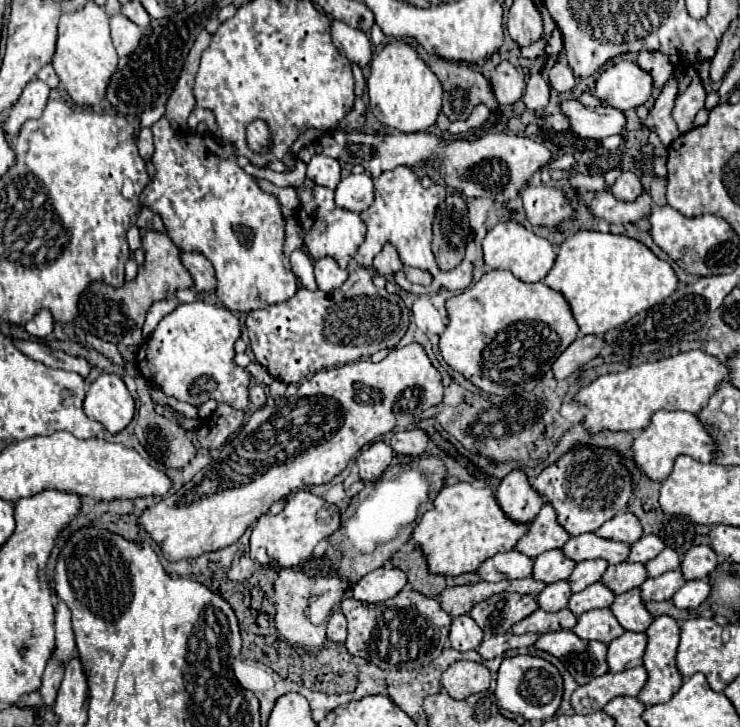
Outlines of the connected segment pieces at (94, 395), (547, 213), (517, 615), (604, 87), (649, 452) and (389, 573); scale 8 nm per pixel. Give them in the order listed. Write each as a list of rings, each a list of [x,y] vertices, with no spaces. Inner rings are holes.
[[[101,373],[89,387],[85,413],[103,423],[109,433],[119,433],[133,419],[135,401],[119,375]]]
[[[541,185],[541,187],[527,187],[523,191],[523,207],[531,225],[553,227],[559,221],[573,215],[573,209],[567,203],[563,191]]]
[[[499,593],[477,603],[469,617],[483,629],[485,639],[491,635],[505,635],[515,623],[525,619],[537,609],[537,601],[531,595]]]
[[[619,61],[601,69],[595,81],[595,95],[619,111],[643,105],[653,93],[653,79],[637,63]]]
[[[657,411],[651,417],[649,425],[635,435],[631,449],[633,449],[635,467],[641,469],[647,475],[647,479],[663,481],[671,473],[677,455],[689,455],[695,461],[709,463],[713,459],[711,445],[713,445],[711,437],[705,433],[703,425],[697,421],[695,415],[687,411]]]
[[[379,567],[367,573],[353,587],[353,597],[363,603],[381,603],[395,597],[405,585],[407,585],[407,577],[401,569]]]

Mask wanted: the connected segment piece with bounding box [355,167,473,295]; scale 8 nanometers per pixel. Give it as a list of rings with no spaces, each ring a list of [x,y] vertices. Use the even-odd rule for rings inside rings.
[[[397,167],[393,171],[381,173],[377,177],[377,181],[373,181],[373,185],[375,185],[375,201],[373,201],[373,205],[369,209],[365,209],[361,213],[361,219],[367,225],[367,237],[365,237],[363,245],[359,247],[359,251],[355,255],[355,261],[361,267],[371,267],[373,257],[381,251],[385,241],[389,241],[389,243],[393,243],[397,247],[399,259],[401,259],[403,265],[429,271],[431,277],[433,277],[433,283],[425,287],[425,285],[413,285],[405,277],[403,271],[395,273],[395,283],[399,287],[403,287],[405,291],[415,293],[415,295],[425,295],[425,293],[437,293],[439,289],[449,289],[449,291],[465,289],[473,281],[473,275],[471,275],[473,263],[461,263],[455,269],[443,273],[443,271],[437,269],[435,257],[431,253],[431,237],[433,237],[431,223],[433,223],[437,205],[441,201],[445,201],[445,187],[443,185],[431,185],[429,189],[425,189],[419,183],[417,175],[411,169],[405,169],[405,167]]]

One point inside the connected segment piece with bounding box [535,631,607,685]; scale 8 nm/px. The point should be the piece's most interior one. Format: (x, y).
(584, 660)

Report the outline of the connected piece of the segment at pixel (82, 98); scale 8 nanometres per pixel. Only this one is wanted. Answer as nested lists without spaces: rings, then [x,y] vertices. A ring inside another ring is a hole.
[[[89,1],[83,9],[61,15],[57,51],[51,65],[63,89],[77,105],[97,105],[105,97],[107,83],[117,69],[117,53],[109,37],[109,17],[103,7]]]

